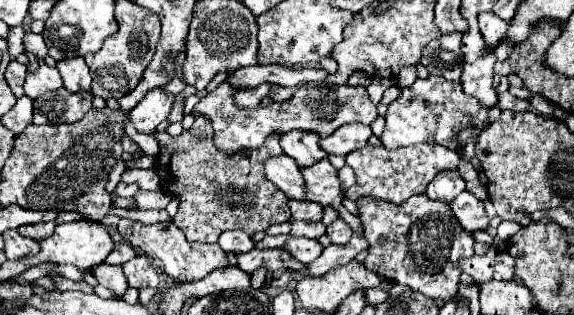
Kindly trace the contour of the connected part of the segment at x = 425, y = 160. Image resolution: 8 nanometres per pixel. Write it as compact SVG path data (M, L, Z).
M370 136L368 144L362 150L354 150L346 156L346 164L356 174L356 184L344 194L350 200L356 200L364 194L376 198L388 198L390 202L404 202L412 194L424 194L432 178L442 170L456 170L460 162L458 152L436 144L418 144L396 150L386 150L376 136Z

